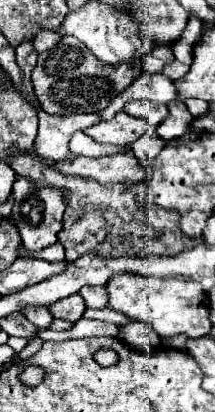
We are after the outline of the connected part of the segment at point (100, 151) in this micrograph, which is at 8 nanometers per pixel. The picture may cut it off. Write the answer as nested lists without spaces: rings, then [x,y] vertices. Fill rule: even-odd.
[[[75,133],[73,139],[69,141],[69,151],[75,155],[85,155],[85,157],[105,157],[105,155],[115,155],[115,153],[129,153],[131,149],[117,147],[117,145],[99,145],[89,135]]]

